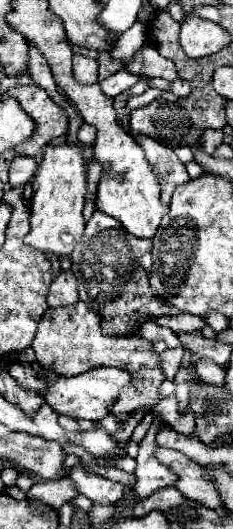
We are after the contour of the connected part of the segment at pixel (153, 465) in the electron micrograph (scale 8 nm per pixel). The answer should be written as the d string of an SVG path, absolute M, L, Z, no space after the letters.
M151 427L145 435L145 439L139 443L139 455L137 455L137 469L135 469L135 485L133 485L133 493L135 501L141 501L145 497L149 497L153 491L161 489L161 487L169 487L175 483L175 477L171 473L169 467L161 465L155 459L155 433L157 429Z

